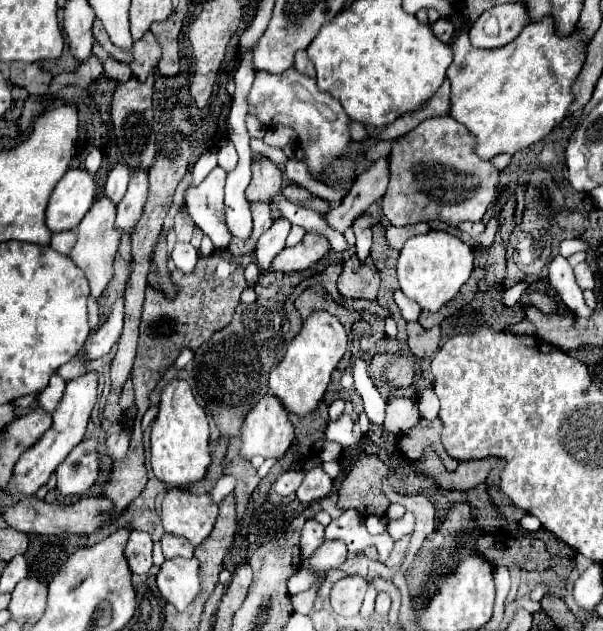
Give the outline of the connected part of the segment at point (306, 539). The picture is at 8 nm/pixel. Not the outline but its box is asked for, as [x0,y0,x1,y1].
[300,520,324,564]

